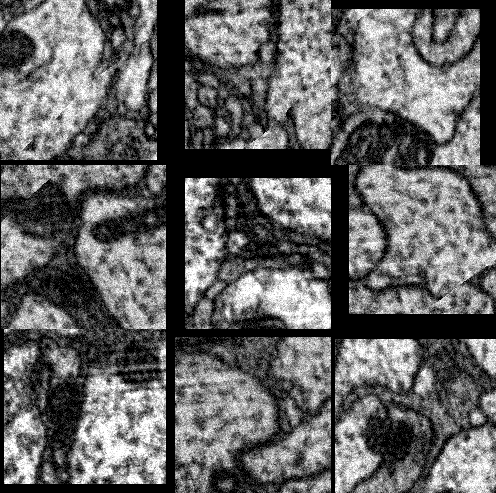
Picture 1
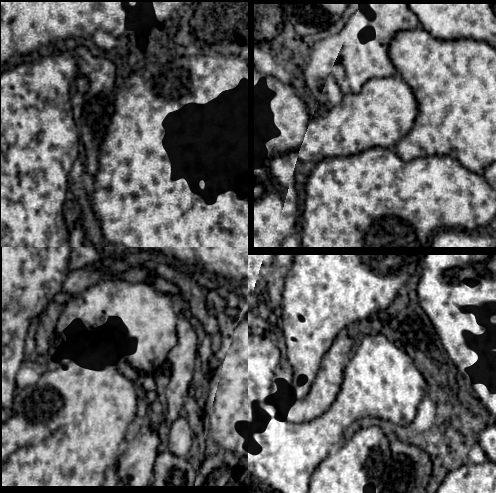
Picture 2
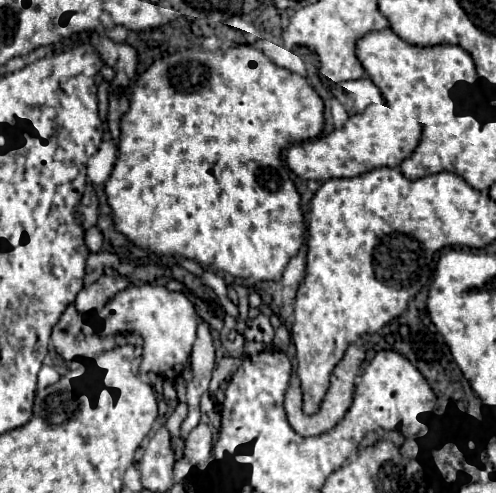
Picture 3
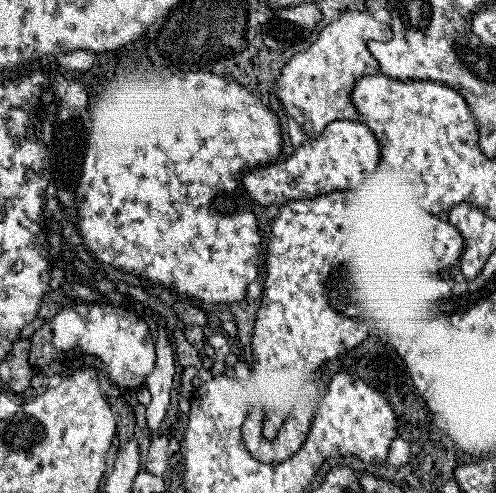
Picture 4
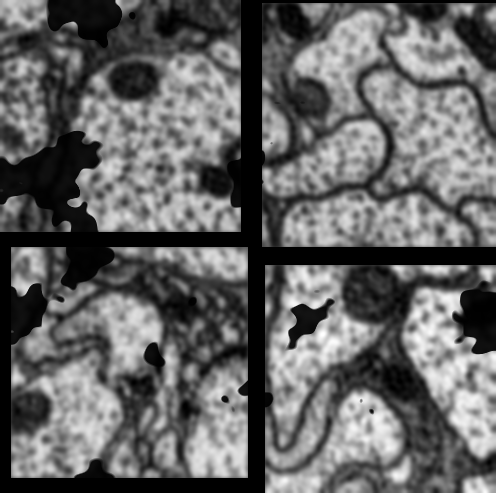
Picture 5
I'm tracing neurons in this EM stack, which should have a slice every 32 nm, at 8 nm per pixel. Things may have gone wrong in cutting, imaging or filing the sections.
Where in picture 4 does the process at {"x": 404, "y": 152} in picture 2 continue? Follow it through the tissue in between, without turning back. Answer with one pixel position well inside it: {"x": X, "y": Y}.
{"x": 430, "y": 153}

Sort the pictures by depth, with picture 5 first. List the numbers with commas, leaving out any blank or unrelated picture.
5, 3, 2, 1, 4

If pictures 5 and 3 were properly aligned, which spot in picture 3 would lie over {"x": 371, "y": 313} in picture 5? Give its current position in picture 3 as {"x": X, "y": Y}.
{"x": 397, "y": 278}

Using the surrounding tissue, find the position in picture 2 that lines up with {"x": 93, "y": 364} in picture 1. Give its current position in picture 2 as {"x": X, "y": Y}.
{"x": 128, "y": 79}

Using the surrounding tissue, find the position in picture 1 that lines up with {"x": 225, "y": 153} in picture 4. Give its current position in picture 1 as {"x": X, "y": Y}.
{"x": 224, "y": 433}

